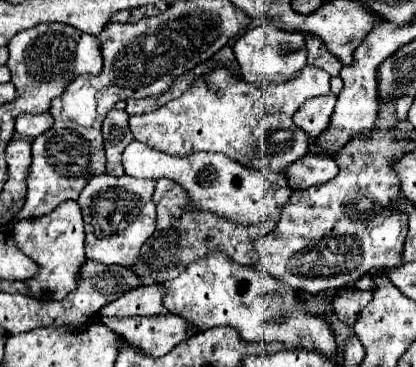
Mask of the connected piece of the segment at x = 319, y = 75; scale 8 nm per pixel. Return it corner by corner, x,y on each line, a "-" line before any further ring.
312,65
284,83
258,87
244,81
228,67
212,67
200,75
184,95
164,107
130,117
130,129
136,141
148,143
170,155
188,155
192,151
220,151
244,167
270,167
284,171
290,163
308,153
308,135
294,125
292,115
310,97
330,93
330,75

